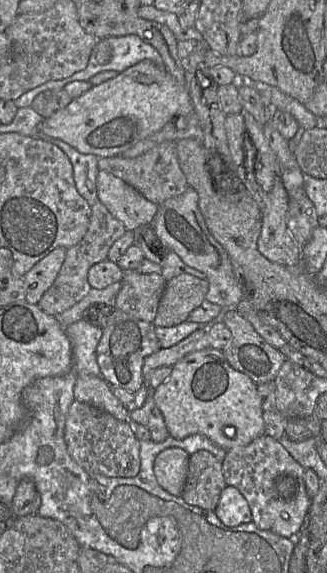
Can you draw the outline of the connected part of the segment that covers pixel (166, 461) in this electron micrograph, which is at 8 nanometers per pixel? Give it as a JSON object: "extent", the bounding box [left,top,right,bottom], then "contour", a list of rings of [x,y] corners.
{"extent":[154,447,189,496],"contour":[[[178,447],[162,450],[154,462],[154,473],[159,485],[174,496],[182,496],[186,483],[189,454]]]}

